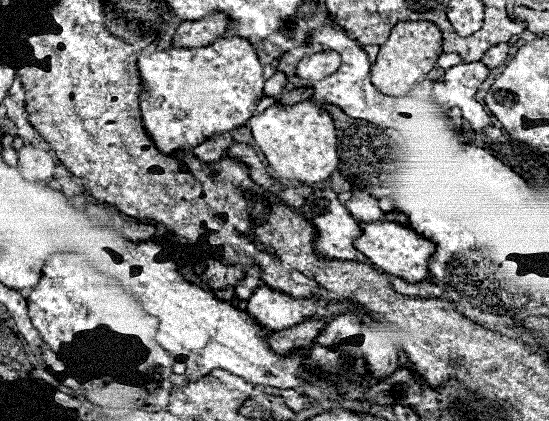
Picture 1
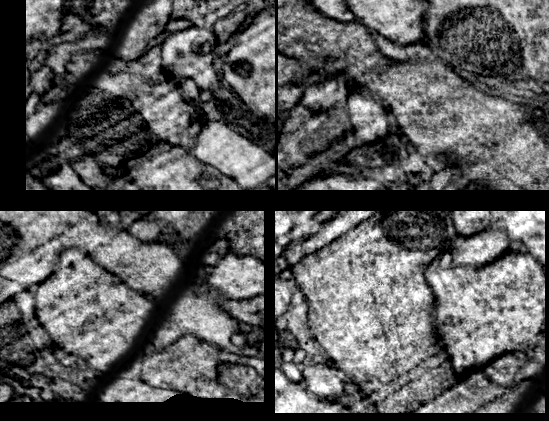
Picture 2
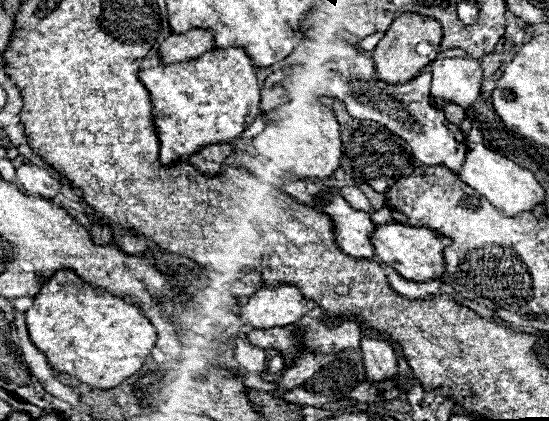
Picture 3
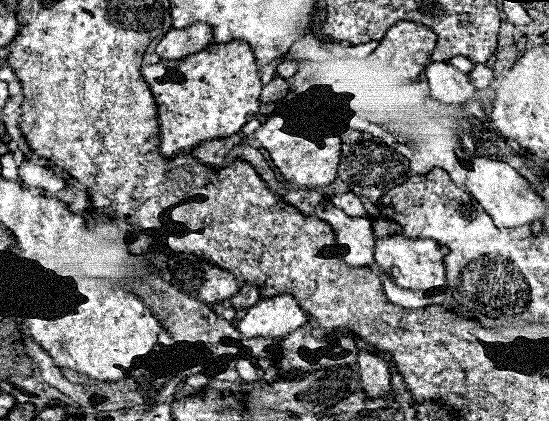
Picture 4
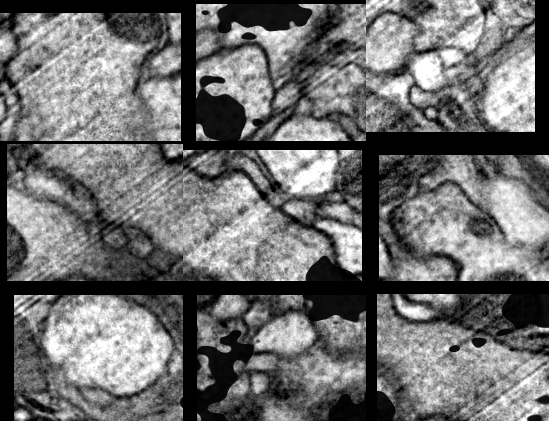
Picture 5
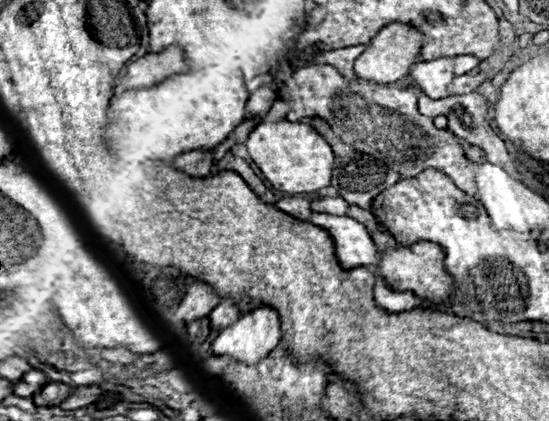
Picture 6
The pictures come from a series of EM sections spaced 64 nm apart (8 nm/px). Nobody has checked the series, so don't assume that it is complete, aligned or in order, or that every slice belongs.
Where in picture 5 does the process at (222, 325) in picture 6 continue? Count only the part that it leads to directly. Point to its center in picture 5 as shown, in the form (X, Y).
(260, 314)

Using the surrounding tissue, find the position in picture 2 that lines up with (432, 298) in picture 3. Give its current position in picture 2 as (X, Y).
(419, 65)

